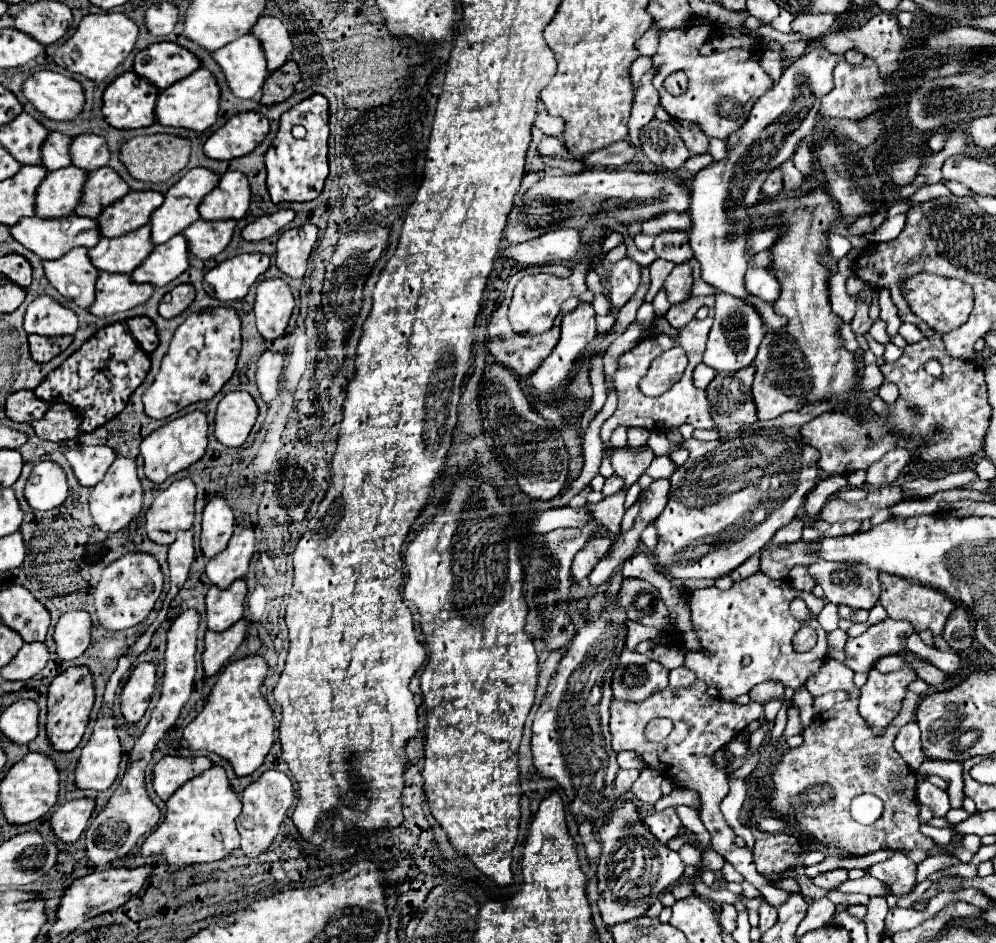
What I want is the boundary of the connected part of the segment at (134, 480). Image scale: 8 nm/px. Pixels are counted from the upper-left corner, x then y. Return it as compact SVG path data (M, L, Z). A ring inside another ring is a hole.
M117 456L115 462L109 466L105 478L97 486L93 486L89 496L89 506L91 506L93 520L101 530L117 532L125 528L141 512L141 506L143 506L143 486L141 486L141 480L137 478L135 460Z

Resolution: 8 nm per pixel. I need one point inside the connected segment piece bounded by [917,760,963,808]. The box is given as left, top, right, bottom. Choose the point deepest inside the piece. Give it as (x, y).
(950, 771)

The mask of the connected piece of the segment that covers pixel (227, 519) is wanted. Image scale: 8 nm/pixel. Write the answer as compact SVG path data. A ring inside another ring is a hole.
M215 496L207 502L203 510L203 532L201 532L201 550L205 558L215 558L227 548L229 538L235 530L235 516L227 500Z

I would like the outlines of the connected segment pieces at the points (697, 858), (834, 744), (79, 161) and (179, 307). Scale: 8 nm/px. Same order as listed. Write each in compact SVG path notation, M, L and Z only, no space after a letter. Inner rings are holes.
M685 844L681 850L679 850L679 856L685 860L685 864L691 864L691 866L699 866L701 864L701 854L695 846L691 844Z
M827 658L823 670L807 680L807 688L829 688L829 690L847 690L849 702L839 704L823 714L833 714L833 718L817 716L809 728L803 730L803 744L799 748L787 750L773 774L773 794L771 808L781 812L781 816L793 818L797 824L803 824L799 832L813 836L823 844L833 844L843 856L861 856L881 848L907 848L907 850L929 850L937 844L919 832L919 804L915 798L917 780L915 774L907 768L903 758L895 752L893 740L901 728L915 718L915 708L919 696L907 692L903 698L897 718L887 726L887 732L875 736L867 722L857 712L857 688L853 684L853 672ZM859 794L875 794L883 798L883 814L871 826L863 826L849 816L849 804Z
M81 134L71 142L71 160L73 166L79 166L87 172L95 168L103 168L109 164L109 146L103 136L97 134Z
M179 284L169 294L163 296L159 304L159 314L163 318L175 318L179 316L195 298L195 288L191 284Z

